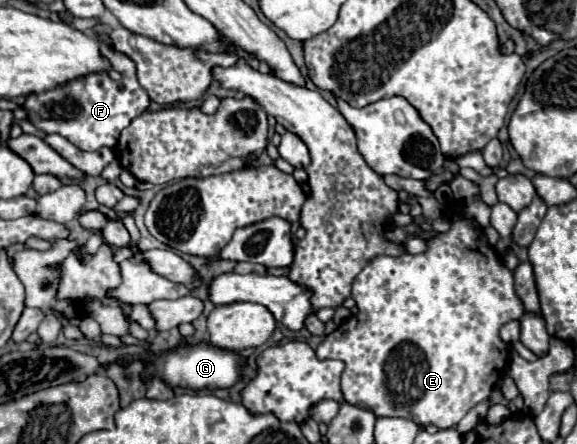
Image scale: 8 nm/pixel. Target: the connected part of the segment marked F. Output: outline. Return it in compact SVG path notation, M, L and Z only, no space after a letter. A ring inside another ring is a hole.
M101 49L109 61L113 61L113 69L121 75L119 81L113 81L109 73L105 77L97 77L97 73L89 73L89 77L77 77L77 81L67 81L65 85L57 85L57 89L49 89L45 93L27 95L23 109L27 111L27 119L45 133L57 133L67 137L73 145L83 151L97 151L99 147L115 147L121 131L143 111L149 109L149 95L137 81L135 63L125 57L125 53L117 49Z

